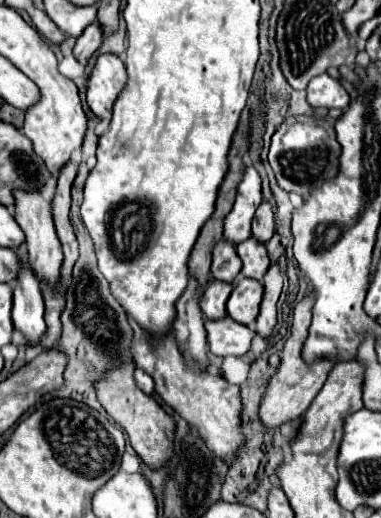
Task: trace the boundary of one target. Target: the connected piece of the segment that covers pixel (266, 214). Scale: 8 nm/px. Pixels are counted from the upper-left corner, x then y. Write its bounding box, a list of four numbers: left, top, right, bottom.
[252,200,274,242]

